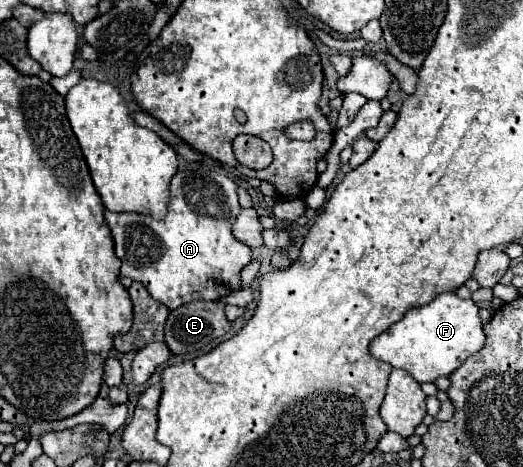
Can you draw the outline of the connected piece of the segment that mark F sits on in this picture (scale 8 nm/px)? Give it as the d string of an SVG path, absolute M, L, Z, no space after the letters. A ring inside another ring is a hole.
M443 292L433 302L409 310L403 320L377 336L371 344L371 354L393 368L407 370L419 384L423 384L435 382L439 376L449 376L483 346L485 334L477 304L459 298L455 292Z

